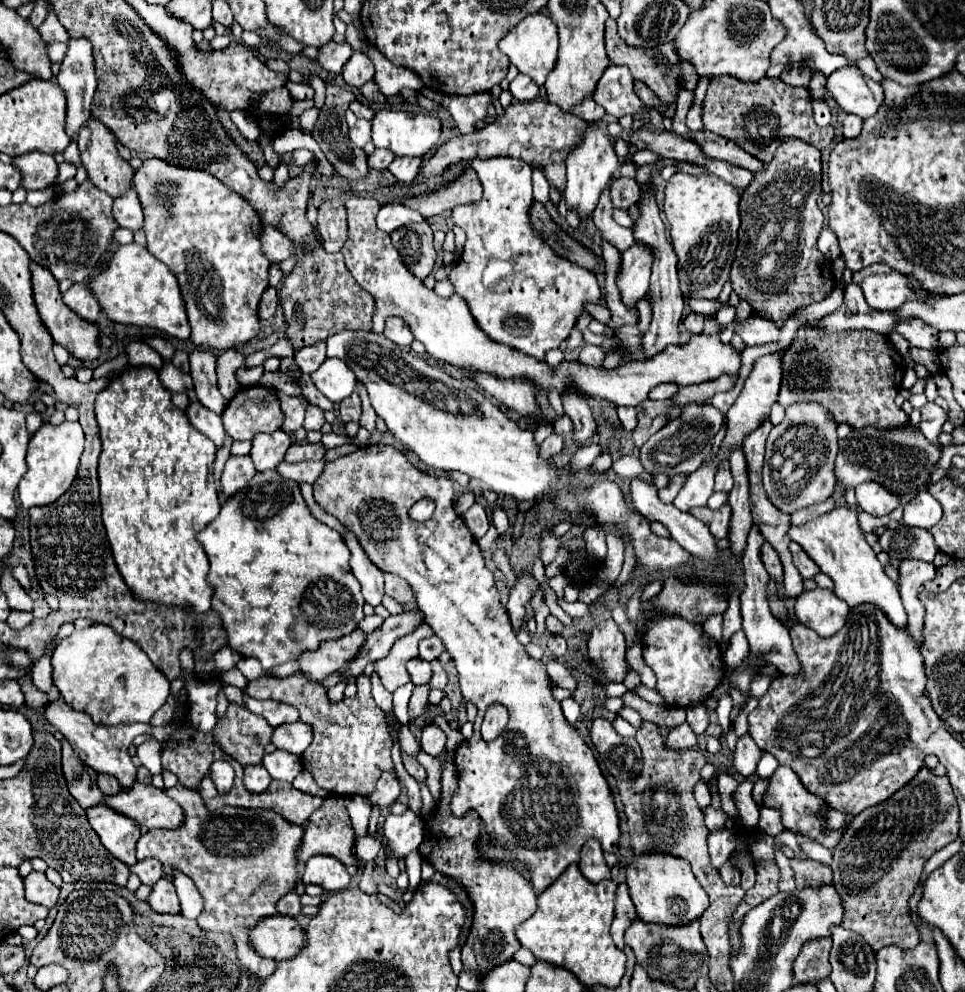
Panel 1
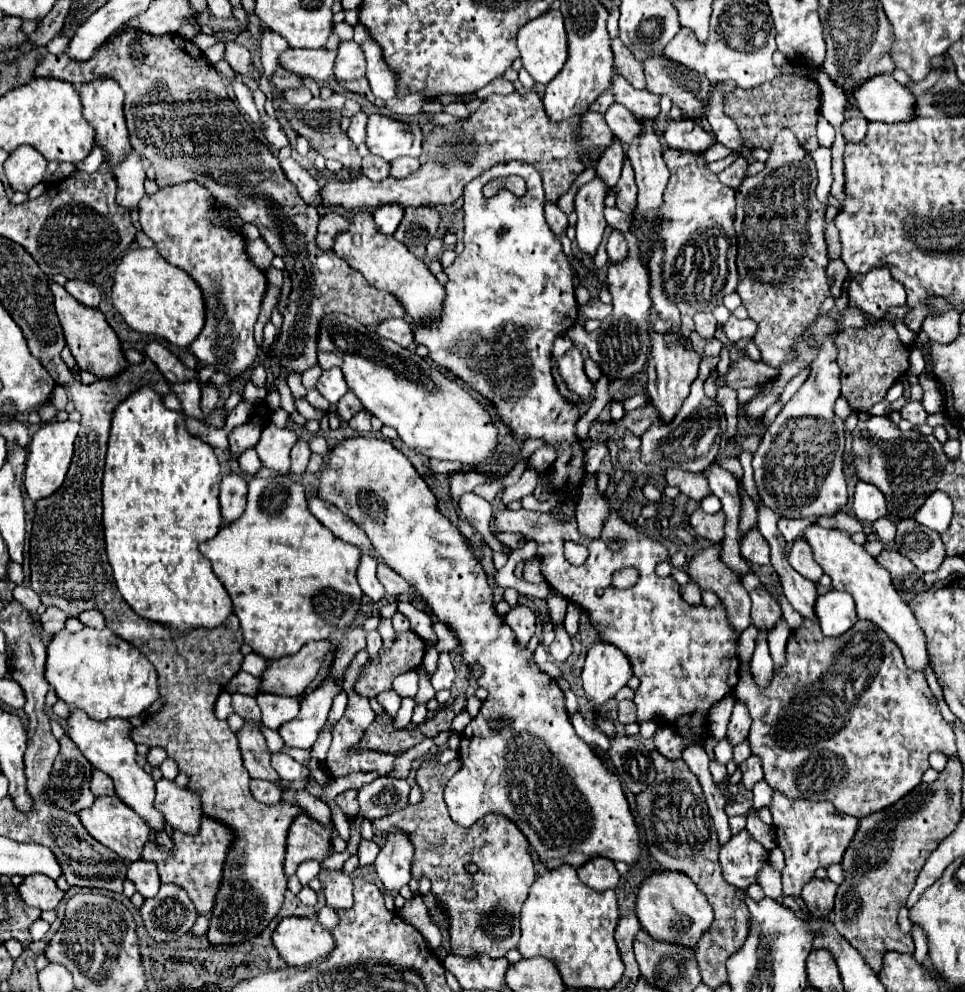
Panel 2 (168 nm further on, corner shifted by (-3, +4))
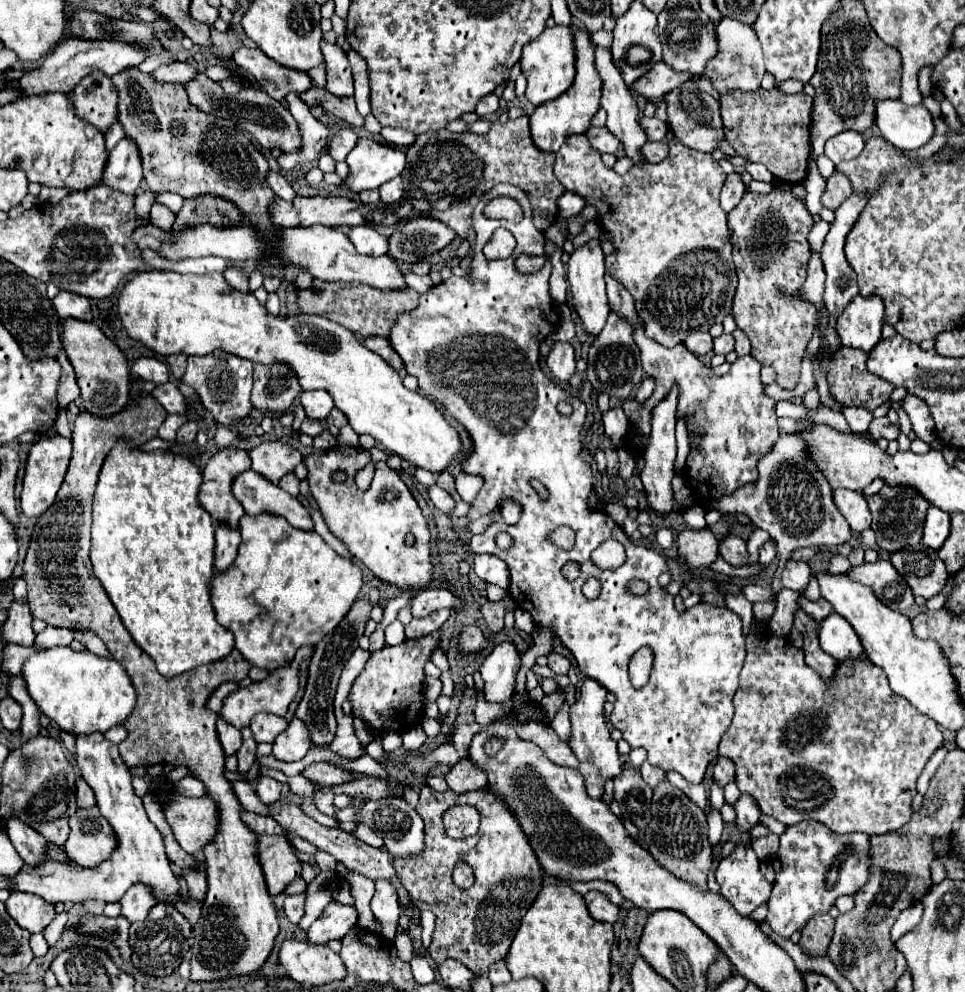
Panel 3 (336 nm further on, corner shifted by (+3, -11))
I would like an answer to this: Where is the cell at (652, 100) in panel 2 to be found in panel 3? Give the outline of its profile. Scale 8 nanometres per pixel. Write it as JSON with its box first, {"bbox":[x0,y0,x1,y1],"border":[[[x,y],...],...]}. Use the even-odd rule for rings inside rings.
{"bbox":[640,117,668,141],"border":[[[642,117],[640,119],[640,127],[644,129],[644,133],[648,135],[650,141],[662,141],[666,131],[668,131],[668,125],[658,121],[656,117]]]}

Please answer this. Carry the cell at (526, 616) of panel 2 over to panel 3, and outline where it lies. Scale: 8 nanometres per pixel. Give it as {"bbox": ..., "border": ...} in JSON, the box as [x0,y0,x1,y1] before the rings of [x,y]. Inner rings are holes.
{"bbox":[480,641,520,703],"border":[[[512,641],[498,643],[494,651],[482,661],[480,675],[484,679],[484,693],[488,701],[502,703],[514,693],[514,679],[520,669],[520,651]]]}

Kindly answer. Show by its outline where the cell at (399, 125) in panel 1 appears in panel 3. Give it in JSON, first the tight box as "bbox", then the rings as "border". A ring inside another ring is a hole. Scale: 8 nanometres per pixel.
{"bbox":[344,139,406,191],"border":[[[358,139],[356,147],[346,157],[350,177],[344,181],[352,191],[374,189],[398,177],[406,167],[406,153],[374,139]]]}

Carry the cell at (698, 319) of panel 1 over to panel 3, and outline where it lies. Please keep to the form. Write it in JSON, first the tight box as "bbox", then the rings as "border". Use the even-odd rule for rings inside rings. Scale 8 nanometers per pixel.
{"bbox":[684,333,712,355],"border":[[[692,333],[686,337],[684,345],[694,353],[694,355],[708,355],[712,353],[712,337],[710,333]]]}

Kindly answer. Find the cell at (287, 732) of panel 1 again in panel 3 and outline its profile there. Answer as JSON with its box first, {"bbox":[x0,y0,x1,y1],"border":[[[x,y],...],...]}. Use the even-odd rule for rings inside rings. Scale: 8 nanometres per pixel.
{"bbox":[274,717,312,761],"border":[[[294,717],[290,721],[290,727],[274,741],[274,757],[280,761],[300,761],[310,747],[312,739],[306,723]]]}

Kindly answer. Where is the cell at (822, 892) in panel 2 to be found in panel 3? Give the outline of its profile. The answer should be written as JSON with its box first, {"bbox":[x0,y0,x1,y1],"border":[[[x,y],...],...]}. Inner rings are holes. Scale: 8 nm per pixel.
{"bbox":[800,913,834,955],"border":[[[828,913],[814,915],[802,929],[800,945],[808,955],[824,955],[828,951],[828,943],[834,933],[834,919]]]}

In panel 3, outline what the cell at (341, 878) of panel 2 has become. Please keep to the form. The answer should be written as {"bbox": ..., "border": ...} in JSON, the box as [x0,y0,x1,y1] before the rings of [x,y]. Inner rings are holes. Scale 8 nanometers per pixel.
{"bbox":[308,903,358,945],"border":[[[332,903],[332,911],[322,911],[322,915],[310,925],[308,939],[318,945],[326,945],[330,939],[342,939],[356,919],[358,913],[354,907]]]}

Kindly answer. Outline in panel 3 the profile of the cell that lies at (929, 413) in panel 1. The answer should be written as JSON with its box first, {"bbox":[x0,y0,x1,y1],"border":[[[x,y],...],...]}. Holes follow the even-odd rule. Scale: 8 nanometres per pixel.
{"bbox":[868,417,900,441],"border":[[[880,417],[880,419],[874,419],[874,421],[870,423],[868,433],[870,433],[874,439],[884,437],[884,439],[888,439],[888,441],[894,441],[894,439],[898,439],[898,435],[900,435],[900,427],[898,427],[898,425],[892,425],[888,417]]]}

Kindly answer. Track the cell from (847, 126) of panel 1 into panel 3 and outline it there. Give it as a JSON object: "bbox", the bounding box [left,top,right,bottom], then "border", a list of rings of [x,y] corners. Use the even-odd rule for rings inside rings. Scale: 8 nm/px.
{"bbox":[824,131,864,165],"border":[[[844,131],[842,135],[836,135],[834,139],[828,139],[824,153],[838,165],[842,161],[850,161],[860,155],[864,149],[864,139],[856,131]]]}

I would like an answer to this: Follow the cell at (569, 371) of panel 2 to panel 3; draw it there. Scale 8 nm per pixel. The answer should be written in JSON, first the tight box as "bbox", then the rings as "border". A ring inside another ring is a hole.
{"bbox":[546,341,576,383],"border":[[[556,341],[550,355],[546,357],[546,363],[554,377],[558,377],[562,383],[570,383],[570,377],[576,373],[576,357],[570,343]]]}

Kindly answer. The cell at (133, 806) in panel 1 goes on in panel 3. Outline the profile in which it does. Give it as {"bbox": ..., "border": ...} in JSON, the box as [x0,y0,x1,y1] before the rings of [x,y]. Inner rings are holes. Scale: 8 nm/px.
{"bbox":[162,791,216,855],"border":[[[172,791],[166,803],[162,803],[162,813],[172,827],[176,841],[190,855],[198,855],[202,843],[210,841],[216,833],[216,803],[208,797],[190,799]]]}

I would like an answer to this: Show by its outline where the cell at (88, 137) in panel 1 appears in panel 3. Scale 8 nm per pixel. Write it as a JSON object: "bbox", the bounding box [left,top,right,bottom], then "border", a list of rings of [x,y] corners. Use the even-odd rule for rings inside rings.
{"bbox":[72,71,118,133],"border":[[[94,71],[94,75],[88,75],[74,87],[72,101],[76,117],[90,123],[100,133],[106,133],[116,123],[118,91],[110,83],[110,77],[100,71]]]}

